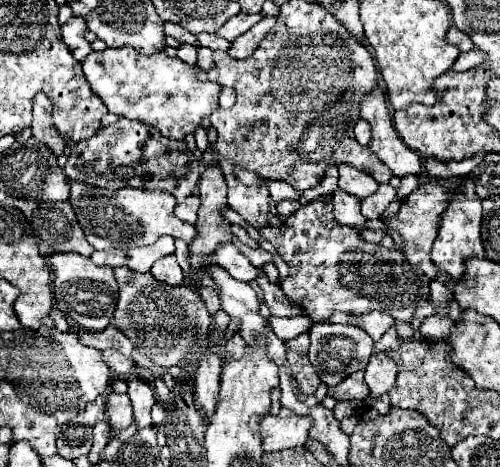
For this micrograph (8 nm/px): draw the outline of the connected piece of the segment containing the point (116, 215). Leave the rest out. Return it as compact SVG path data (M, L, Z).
M71 182L71 198L69 204L75 210L77 222L85 230L87 242L95 250L107 248L129 248L129 246L145 246L153 244L157 238L169 234L173 238L181 238L183 242L191 244L197 236L195 226L181 222L175 214L175 198L169 192L159 190L137 190L137 188L121 188L115 192L107 192L101 188L85 186Z

